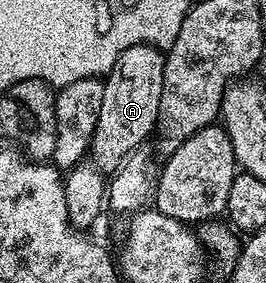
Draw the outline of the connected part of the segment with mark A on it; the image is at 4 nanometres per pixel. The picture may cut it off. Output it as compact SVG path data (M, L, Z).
M132 46L115 60L103 81L103 104L99 104L99 120L89 145L91 162L105 176L112 175L132 150L138 149L149 133L156 131L161 116L163 68L165 54L156 46Z

